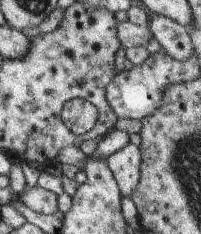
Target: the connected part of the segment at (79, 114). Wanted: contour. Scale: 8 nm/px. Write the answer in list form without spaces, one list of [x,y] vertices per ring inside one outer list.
[[[73,98],[63,104],[59,117],[67,132],[82,135],[93,129],[97,121],[98,110],[83,98]]]

